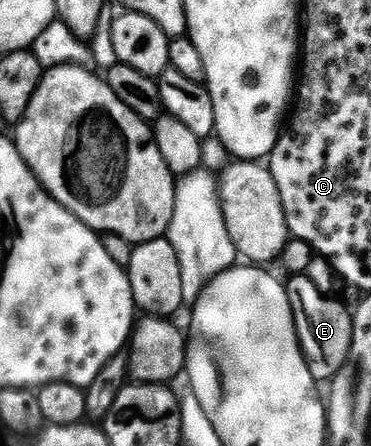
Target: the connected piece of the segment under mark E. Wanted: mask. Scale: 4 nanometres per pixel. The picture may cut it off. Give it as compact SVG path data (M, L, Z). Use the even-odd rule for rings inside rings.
M295 275L286 282L287 298L293 311L295 320L295 330L299 336L299 345L303 349L303 358L307 361L309 371L317 383L330 383L335 376L345 367L345 363L351 354L351 340L353 339L353 313L350 308L346 309L339 301L334 301L331 297L326 297L313 282L310 276Z

